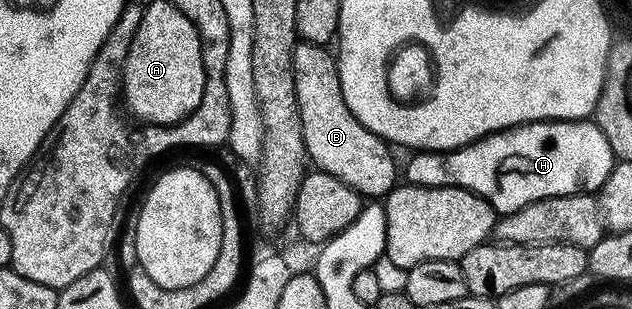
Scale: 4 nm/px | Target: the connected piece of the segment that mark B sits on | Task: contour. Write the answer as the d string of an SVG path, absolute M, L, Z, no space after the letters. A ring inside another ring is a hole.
M303 41L297 42L294 49L296 100L300 106L308 158L319 170L338 177L338 181L350 185L362 197L387 196L398 183L396 163L392 160L393 148L379 135L366 129L366 125L354 117L350 105L346 105L342 97L338 59L328 50L327 46Z

